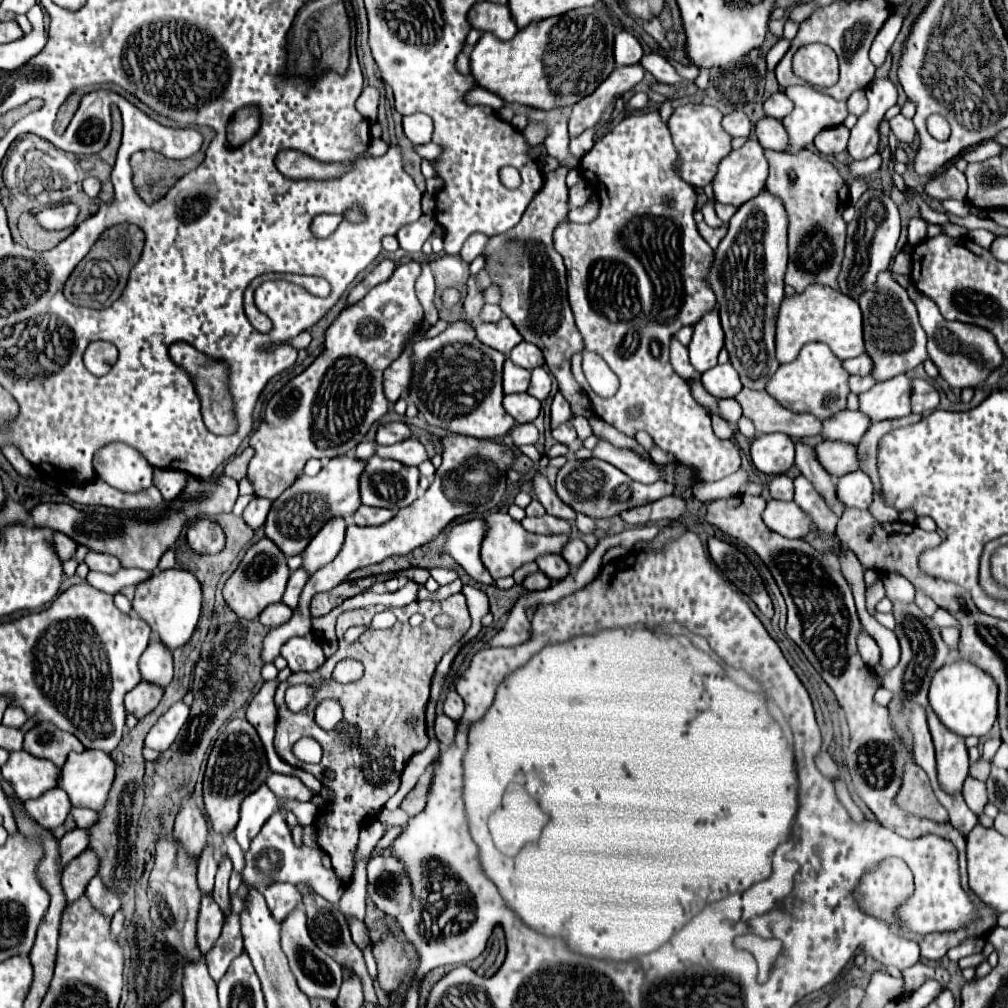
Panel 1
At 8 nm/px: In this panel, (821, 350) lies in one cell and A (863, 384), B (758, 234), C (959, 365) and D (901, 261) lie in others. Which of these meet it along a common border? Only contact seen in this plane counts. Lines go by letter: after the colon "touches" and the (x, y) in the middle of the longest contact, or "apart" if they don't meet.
A: touches (849, 384)
B: touches (771, 376)
C: apart
D: apart

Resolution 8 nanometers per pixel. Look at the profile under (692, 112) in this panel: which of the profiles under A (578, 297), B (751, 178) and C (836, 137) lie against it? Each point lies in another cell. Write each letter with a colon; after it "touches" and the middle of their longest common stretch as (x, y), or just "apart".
A: touches (676, 159)
B: touches (718, 163)
C: apart

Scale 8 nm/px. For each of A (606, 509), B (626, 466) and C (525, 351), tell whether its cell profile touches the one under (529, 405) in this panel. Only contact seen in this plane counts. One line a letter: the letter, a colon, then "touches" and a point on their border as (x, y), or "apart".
A: apart
B: apart
C: apart

